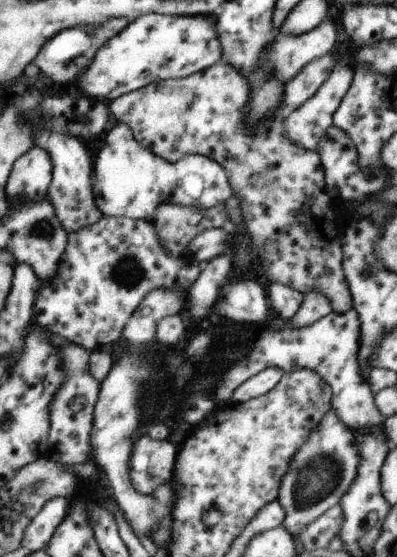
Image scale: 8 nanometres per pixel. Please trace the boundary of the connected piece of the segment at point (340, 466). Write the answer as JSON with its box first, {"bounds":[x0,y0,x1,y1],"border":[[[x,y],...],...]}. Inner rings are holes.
{"bounds":[278,410,360,538],"border":[[[332,410],[324,416],[318,430],[310,434],[306,444],[294,456],[288,474],[284,474],[282,478],[280,498],[278,498],[278,502],[286,510],[284,528],[294,538],[300,532],[304,532],[310,524],[314,524],[330,508],[338,506],[342,496],[352,486],[358,472],[358,464],[360,464],[360,454],[356,444],[358,442],[354,440],[352,432],[340,422],[340,418]]]}

